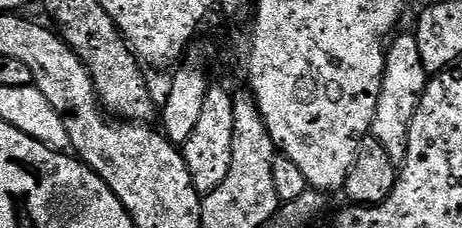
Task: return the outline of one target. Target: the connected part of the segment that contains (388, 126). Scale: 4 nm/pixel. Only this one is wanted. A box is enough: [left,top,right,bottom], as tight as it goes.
[371,36,427,163]

